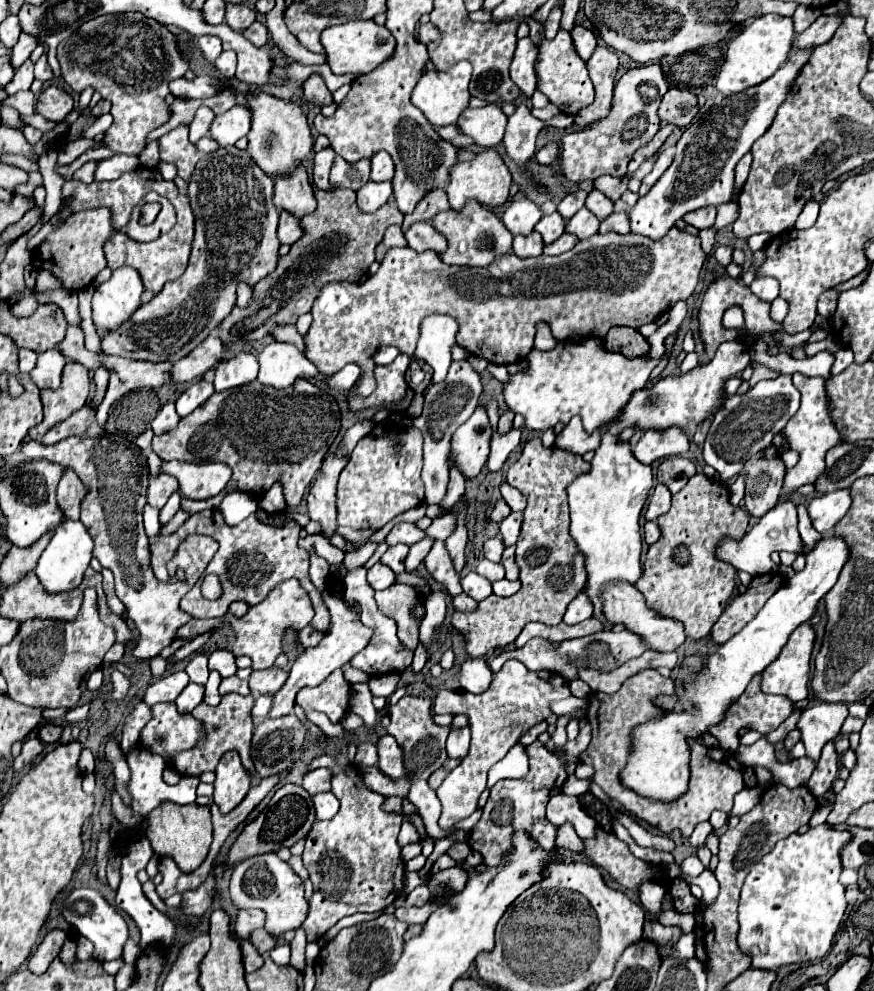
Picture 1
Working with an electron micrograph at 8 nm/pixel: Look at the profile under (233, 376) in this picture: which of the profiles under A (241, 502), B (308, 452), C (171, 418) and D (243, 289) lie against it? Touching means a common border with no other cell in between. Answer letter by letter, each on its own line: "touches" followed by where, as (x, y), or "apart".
A: apart
B: touches (236, 386)
C: apart
D: apart

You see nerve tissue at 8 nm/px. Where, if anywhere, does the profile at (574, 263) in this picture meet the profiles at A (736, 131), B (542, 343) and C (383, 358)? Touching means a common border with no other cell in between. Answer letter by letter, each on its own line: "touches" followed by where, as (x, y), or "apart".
A: touches (649, 237)
B: touches (549, 329)
C: touches (382, 346)

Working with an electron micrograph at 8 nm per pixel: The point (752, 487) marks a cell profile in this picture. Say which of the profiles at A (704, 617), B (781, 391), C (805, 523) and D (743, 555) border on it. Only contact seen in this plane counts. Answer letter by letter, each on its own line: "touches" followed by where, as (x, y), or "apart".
A: touches (746, 511)
B: touches (749, 458)
C: apart
D: touches (771, 509)

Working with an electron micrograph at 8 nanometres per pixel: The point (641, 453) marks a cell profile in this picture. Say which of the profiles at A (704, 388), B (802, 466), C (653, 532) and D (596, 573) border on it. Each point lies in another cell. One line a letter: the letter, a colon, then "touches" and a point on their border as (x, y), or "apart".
A: touches (665, 427)
B: apart
C: apart
D: touches (638, 458)

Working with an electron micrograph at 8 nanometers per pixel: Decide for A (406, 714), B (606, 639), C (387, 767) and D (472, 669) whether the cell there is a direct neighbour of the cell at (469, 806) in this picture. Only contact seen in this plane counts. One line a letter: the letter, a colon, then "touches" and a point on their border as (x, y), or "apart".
A: touches (440, 814)
B: touches (519, 662)
C: apart
D: touches (481, 691)

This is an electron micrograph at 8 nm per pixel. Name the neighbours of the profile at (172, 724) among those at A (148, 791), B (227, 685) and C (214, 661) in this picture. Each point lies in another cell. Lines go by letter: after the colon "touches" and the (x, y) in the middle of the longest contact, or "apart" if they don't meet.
A: touches (151, 751)
B: apart
C: apart

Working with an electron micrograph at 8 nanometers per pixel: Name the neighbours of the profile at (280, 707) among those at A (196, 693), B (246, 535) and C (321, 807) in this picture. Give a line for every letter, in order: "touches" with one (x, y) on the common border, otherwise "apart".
A: apart
B: touches (321, 594)
C: apart

